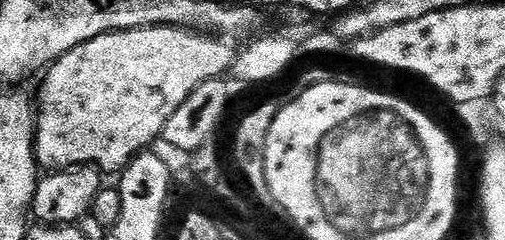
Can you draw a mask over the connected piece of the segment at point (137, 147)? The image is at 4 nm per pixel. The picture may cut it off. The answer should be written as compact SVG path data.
M143 26L134 30L115 30L110 34L95 36L93 40L87 40L71 52L67 52L63 57L57 59L44 71L45 79L41 82L41 91L35 94L35 109L37 111L37 135L33 138L33 152L37 156L38 167L42 171L52 172L55 170L68 170L71 166L96 166L102 172L114 170L120 172L124 170L127 163L135 155L148 151L153 141L162 137L167 120L171 120L175 108L199 88L199 84L212 82L220 79L221 74L229 74L235 57L234 47L229 47L230 43L226 39L207 34L197 34L194 30L186 30L183 26Z

